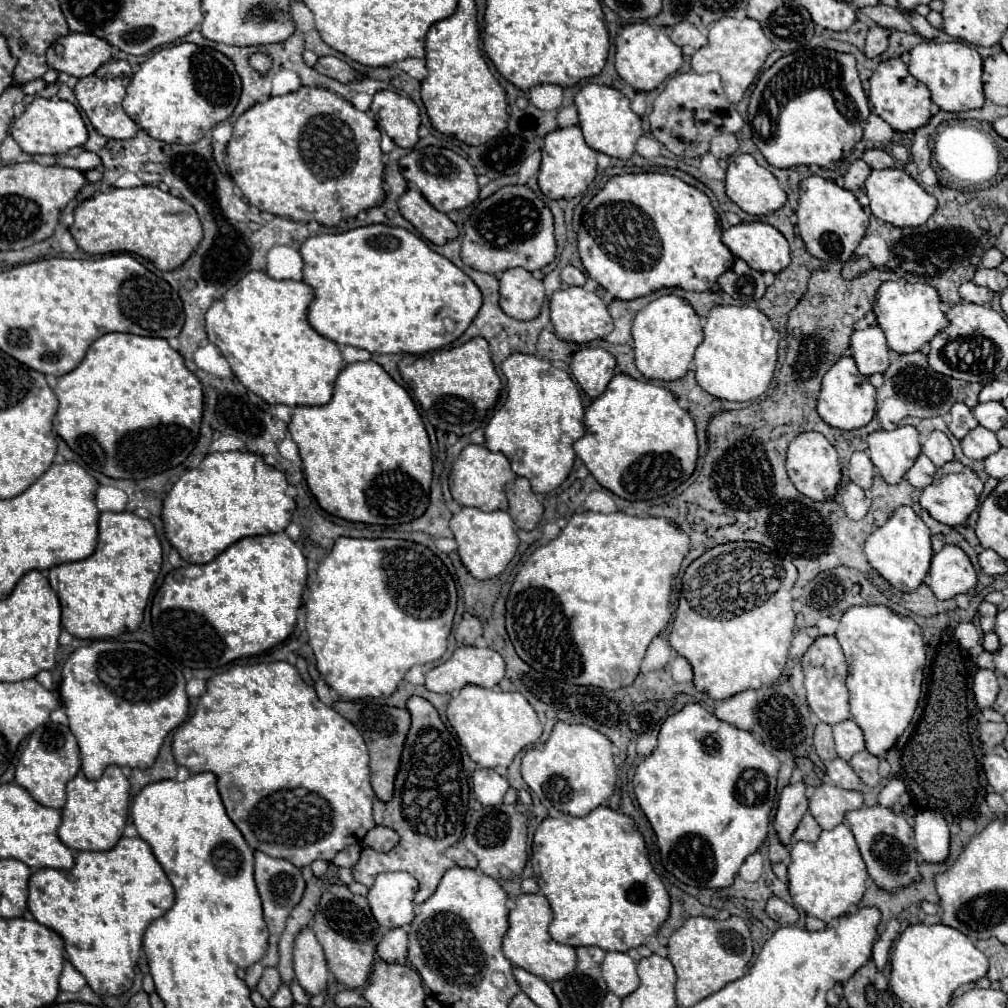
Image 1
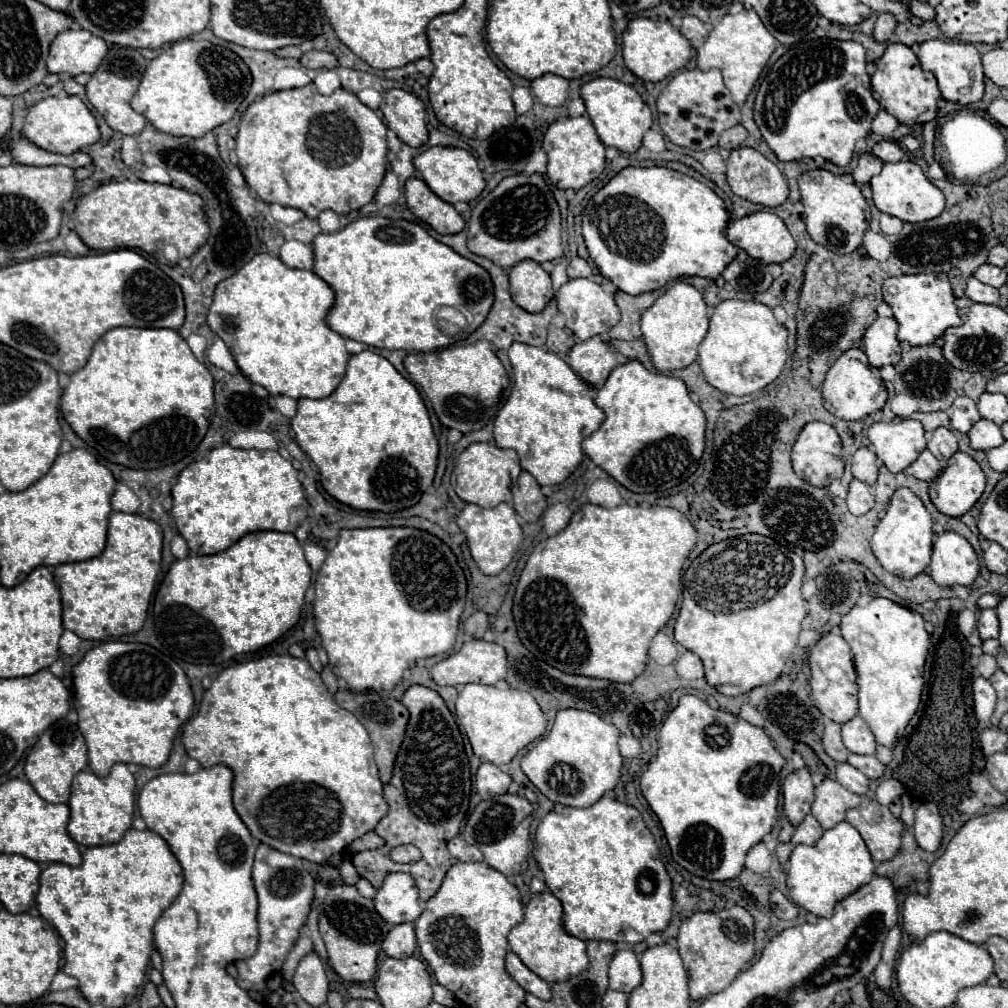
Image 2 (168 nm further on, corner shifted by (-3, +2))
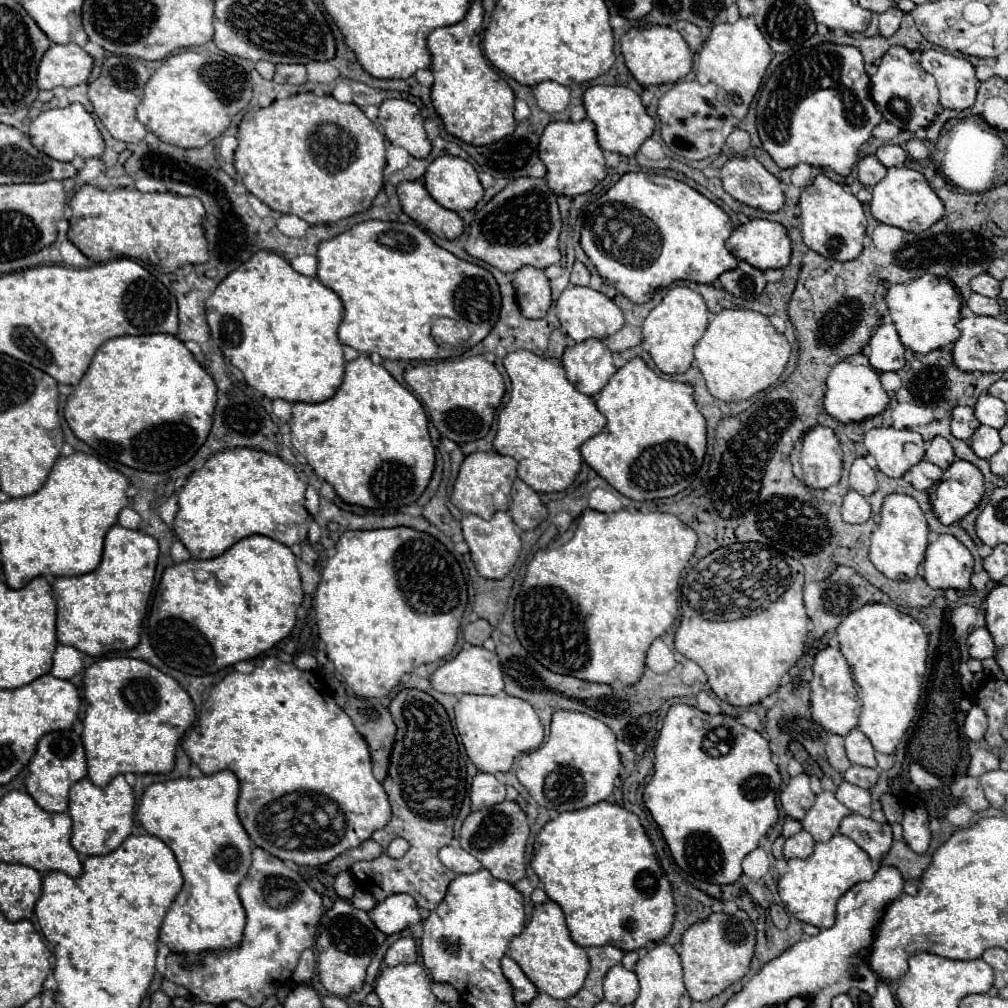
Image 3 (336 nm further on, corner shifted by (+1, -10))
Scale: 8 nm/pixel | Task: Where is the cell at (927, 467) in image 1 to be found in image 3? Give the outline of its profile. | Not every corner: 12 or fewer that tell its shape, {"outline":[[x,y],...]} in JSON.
{"outline":[[928,460],[904,474],[916,490],[930,490],[942,472]]}

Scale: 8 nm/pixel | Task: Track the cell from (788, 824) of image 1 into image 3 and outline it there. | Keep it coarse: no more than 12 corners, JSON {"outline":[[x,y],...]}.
{"outline":[[794,776],[780,802],[788,816],[802,820],[814,804],[810,778]]}

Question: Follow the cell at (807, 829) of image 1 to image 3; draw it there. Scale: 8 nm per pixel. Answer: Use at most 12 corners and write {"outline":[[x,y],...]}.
{"outline":[[800,830],[784,844],[784,860],[808,858],[814,838]]}

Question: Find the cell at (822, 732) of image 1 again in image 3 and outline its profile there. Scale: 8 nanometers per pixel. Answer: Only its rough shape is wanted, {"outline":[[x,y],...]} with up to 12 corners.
{"outline":[[828,736],[826,754],[838,772],[850,768],[842,736]]}

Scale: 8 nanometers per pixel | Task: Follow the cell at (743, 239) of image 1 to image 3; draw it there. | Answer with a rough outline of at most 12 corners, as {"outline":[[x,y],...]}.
{"outline":[[754,218],[726,248],[754,268],[784,268],[790,238],[780,222]]}

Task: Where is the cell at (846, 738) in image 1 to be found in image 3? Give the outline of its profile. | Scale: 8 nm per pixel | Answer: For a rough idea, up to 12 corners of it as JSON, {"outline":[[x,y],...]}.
{"outline":[[858,728],[850,730],[846,754],[852,764],[876,768],[874,748]]}

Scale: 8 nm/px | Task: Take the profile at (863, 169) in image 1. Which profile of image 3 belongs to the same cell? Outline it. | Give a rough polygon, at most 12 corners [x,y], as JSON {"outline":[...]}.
{"outline":[[874,154],[858,162],[858,180],[874,186],[888,168]]}

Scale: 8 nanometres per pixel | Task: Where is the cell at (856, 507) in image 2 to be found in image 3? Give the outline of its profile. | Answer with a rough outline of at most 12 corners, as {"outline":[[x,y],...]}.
{"outline":[[856,490],[842,502],[842,518],[862,524],[870,518],[870,502]]}

